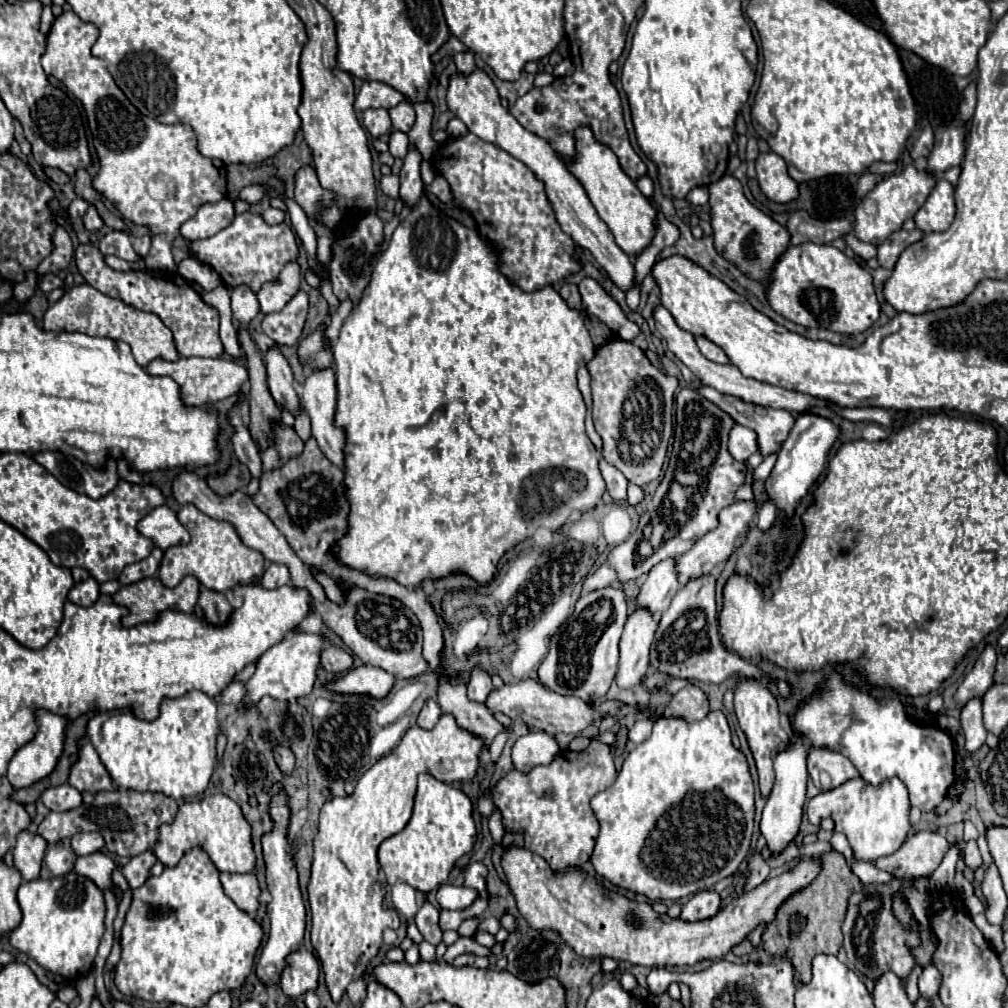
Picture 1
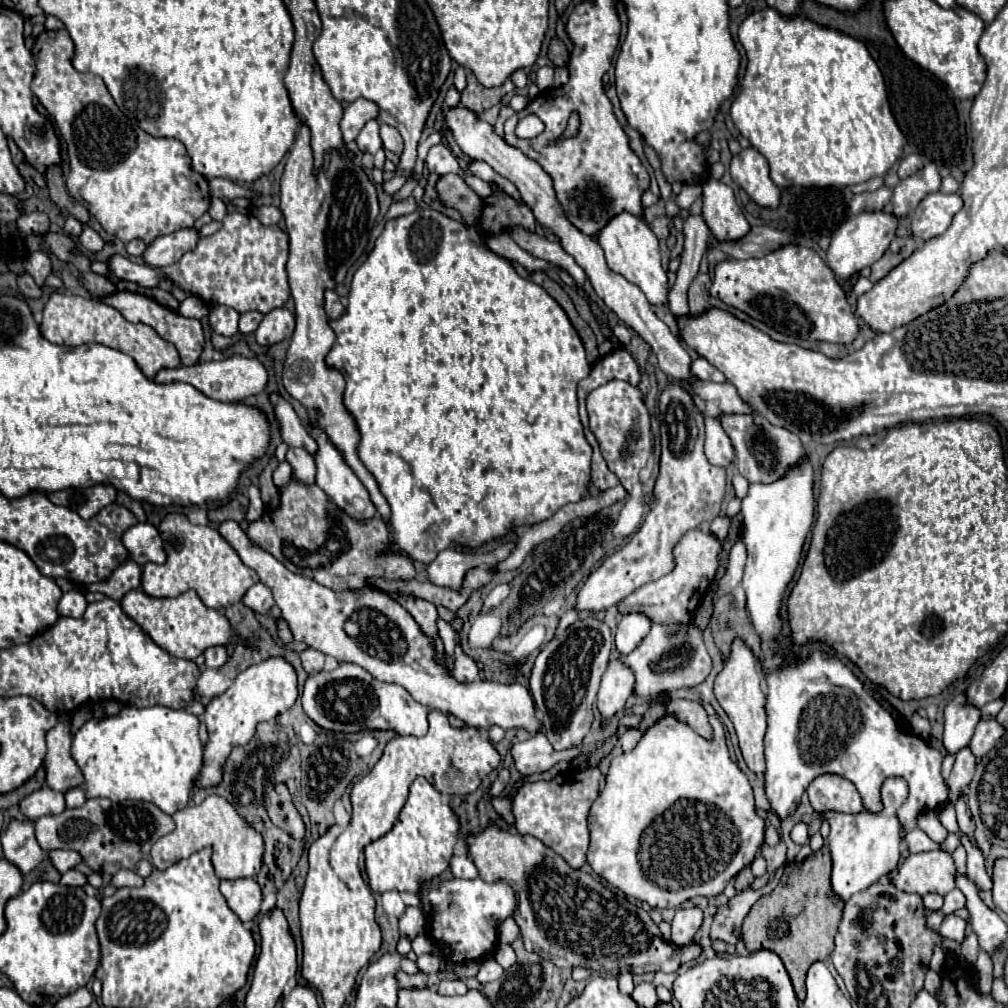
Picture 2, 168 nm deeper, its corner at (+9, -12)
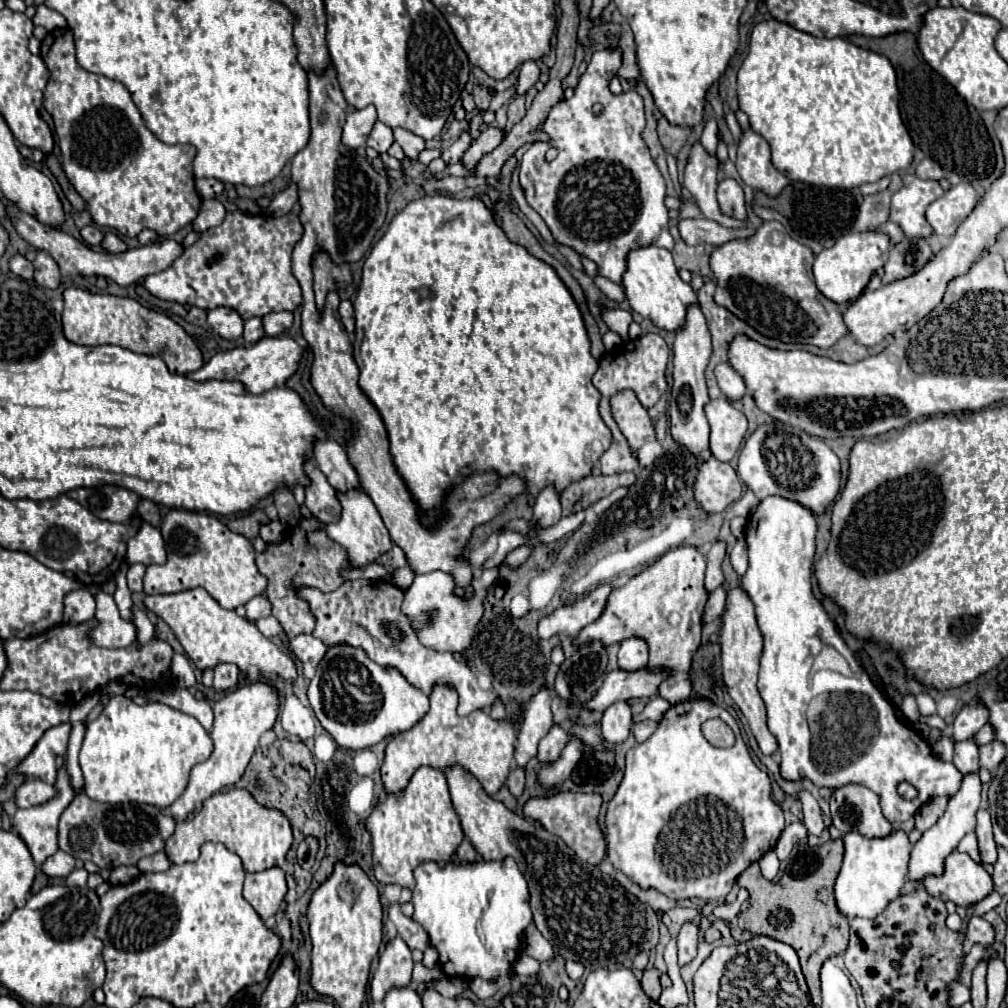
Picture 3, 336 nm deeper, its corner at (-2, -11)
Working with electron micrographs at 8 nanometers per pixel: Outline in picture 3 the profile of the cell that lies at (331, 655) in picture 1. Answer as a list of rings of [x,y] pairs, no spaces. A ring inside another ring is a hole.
[[[297,635],[295,639],[289,641],[289,649],[297,655],[301,663],[311,663],[313,667],[317,667],[329,647],[313,635]]]

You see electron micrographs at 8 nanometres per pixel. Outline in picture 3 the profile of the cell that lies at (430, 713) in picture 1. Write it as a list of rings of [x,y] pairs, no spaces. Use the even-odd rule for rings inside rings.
[[[351,645],[329,647],[309,683],[307,697],[319,723],[347,749],[365,749],[385,737],[403,733],[417,725],[429,709],[429,697],[411,687],[397,669],[373,663],[365,651]]]

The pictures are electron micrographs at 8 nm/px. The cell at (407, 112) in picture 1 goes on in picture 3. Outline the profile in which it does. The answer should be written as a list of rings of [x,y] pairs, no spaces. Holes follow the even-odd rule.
[[[401,127],[393,129],[393,135],[395,135],[395,141],[401,145],[401,149],[405,151],[405,155],[411,159],[417,159],[417,155],[425,149],[425,139],[417,137],[417,135],[401,129]]]

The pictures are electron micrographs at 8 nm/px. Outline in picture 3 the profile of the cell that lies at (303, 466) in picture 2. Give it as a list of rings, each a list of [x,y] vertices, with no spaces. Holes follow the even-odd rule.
[[[307,457],[307,461],[303,463],[303,471],[307,473],[307,477],[311,481],[311,485],[307,485],[307,489],[305,489],[305,505],[321,523],[325,523],[325,525],[335,523],[341,515],[341,507],[335,497],[335,489],[331,489],[327,477],[323,477],[323,473],[319,473],[319,467],[315,465],[315,461],[311,457]]]

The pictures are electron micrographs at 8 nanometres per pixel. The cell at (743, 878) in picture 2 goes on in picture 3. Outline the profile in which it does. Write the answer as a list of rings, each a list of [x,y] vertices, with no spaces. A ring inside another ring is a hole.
[[[831,839],[821,847],[807,847],[799,851],[777,883],[767,881],[761,875],[757,863],[747,867],[737,879],[737,885],[745,887],[751,895],[749,907],[739,913],[739,927],[747,929],[753,935],[767,935],[771,939],[783,941],[797,951],[813,1005],[821,1003],[819,969],[823,961],[833,955],[841,955],[847,949],[849,941],[849,921],[847,917],[843,917],[843,913],[839,913],[833,895],[833,885],[841,869],[841,861],[843,841]]]

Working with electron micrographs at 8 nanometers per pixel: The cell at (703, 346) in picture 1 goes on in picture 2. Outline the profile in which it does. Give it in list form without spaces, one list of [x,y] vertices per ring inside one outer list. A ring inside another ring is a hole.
[[[706,358],[694,360],[692,372],[694,372],[694,376],[698,376],[700,380],[706,380],[706,382],[720,382],[720,384],[726,382],[726,376],[718,368],[714,368]]]

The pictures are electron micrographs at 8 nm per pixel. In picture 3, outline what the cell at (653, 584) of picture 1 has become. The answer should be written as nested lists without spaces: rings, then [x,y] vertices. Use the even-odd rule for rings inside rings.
[[[629,637],[627,641],[621,641],[619,649],[619,667],[625,671],[635,671],[639,667],[645,667],[649,659],[647,641],[643,637]]]

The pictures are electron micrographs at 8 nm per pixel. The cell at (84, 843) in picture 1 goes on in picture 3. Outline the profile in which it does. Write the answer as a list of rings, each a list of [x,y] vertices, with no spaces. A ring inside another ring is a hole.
[[[61,849],[51,855],[43,867],[41,867],[49,877],[67,877],[73,869],[75,869],[75,857],[71,857],[69,853],[63,853]]]

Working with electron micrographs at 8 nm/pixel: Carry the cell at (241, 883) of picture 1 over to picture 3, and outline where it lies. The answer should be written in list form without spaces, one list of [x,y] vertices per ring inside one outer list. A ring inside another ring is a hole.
[[[271,867],[261,873],[247,873],[243,885],[243,897],[265,921],[277,913],[287,893],[285,873],[279,867]]]

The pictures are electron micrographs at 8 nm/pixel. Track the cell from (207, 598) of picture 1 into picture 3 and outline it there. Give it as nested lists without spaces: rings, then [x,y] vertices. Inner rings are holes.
[[[219,663],[215,667],[215,681],[213,681],[213,687],[217,691],[227,691],[227,689],[233,689],[237,687],[239,683],[239,669],[237,665],[231,665],[231,663]]]

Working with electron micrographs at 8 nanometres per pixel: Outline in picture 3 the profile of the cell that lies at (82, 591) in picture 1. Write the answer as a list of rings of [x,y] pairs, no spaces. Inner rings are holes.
[[[85,587],[83,589],[75,589],[75,591],[65,595],[63,623],[77,625],[77,623],[89,621],[93,615],[95,615],[95,599]]]

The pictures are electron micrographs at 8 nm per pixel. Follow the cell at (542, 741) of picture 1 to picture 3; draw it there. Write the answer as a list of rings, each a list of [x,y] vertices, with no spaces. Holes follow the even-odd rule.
[[[553,727],[541,741],[539,741],[539,751],[537,751],[537,759],[541,763],[551,763],[559,757],[561,749],[567,743],[567,731],[563,731],[561,727]]]

